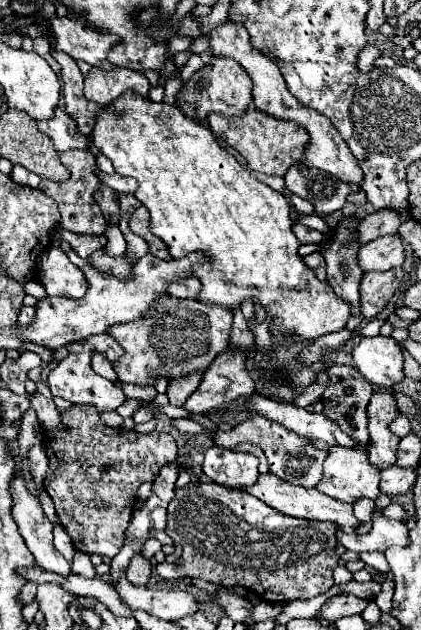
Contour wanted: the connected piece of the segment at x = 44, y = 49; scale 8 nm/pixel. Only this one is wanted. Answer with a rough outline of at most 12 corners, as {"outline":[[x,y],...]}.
{"outline":[[23,41],[21,49],[39,53],[57,75],[61,65],[51,55],[49,41]]}

